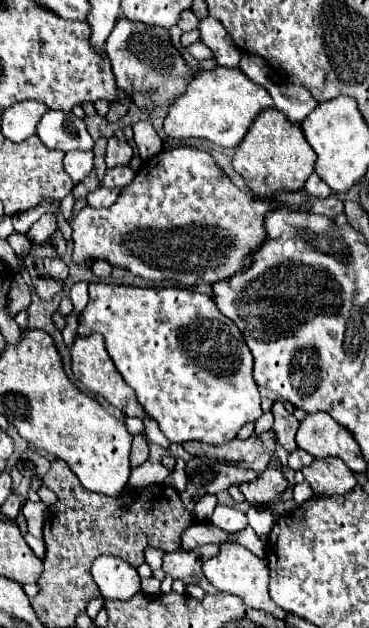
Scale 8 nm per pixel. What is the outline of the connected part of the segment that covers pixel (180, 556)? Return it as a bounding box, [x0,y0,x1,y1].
[163,543,219,593]

